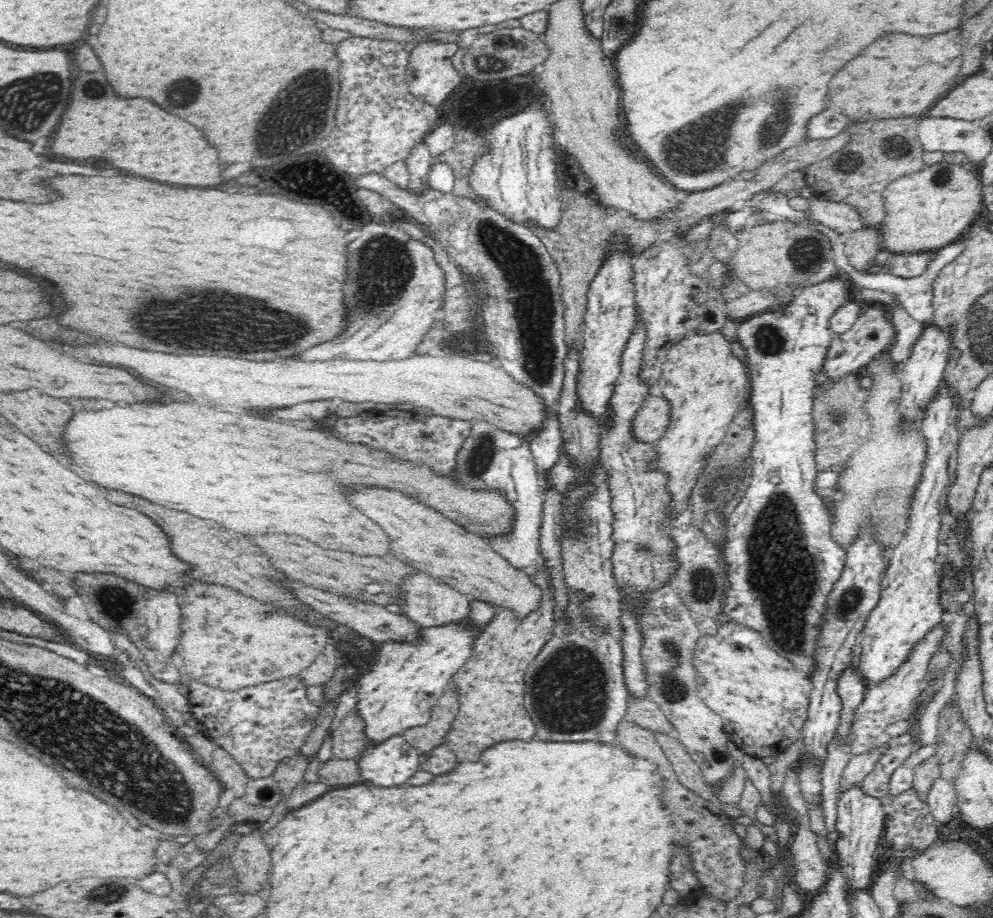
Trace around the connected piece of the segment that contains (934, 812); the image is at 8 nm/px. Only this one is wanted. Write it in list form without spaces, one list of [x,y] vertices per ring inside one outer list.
[[[939,776],[930,787],[927,796],[931,816],[939,824],[946,825],[957,812],[957,794],[952,783]]]

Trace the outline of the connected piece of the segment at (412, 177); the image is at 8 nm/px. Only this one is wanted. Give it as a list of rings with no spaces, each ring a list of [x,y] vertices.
[[[424,140],[416,142],[410,148],[408,158],[405,158],[404,164],[409,172],[409,182],[407,190],[417,195],[422,193],[427,187],[427,182],[422,179],[428,176],[431,166],[434,163],[433,154]]]

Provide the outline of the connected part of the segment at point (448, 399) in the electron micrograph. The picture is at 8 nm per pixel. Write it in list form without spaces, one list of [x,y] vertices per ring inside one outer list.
[[[78,344],[78,346],[68,346],[66,348],[70,356],[78,358],[78,360],[86,360],[86,362],[92,362],[92,364],[106,364],[106,366],[118,366],[118,368],[126,368],[130,372],[136,372],[136,376],[152,382],[152,384],[158,384],[158,392],[162,396],[158,397],[158,403],[162,402],[164,398],[166,404],[168,402],[199,402],[203,406],[207,407],[229,407],[229,410],[236,411],[236,408],[241,412],[249,410],[251,408],[284,408],[284,406],[294,406],[294,404],[300,404],[300,402],[312,402],[312,400],[330,400],[330,398],[338,398],[342,396],[342,400],[346,402],[354,402],[355,404],[360,403],[374,403],[375,405],[379,403],[384,403],[391,407],[408,407],[412,409],[417,408],[431,408],[434,410],[436,415],[448,417],[448,418],[460,418],[466,421],[473,420],[485,420],[487,423],[493,424],[494,426],[500,428],[500,430],[505,430],[506,432],[513,432],[514,434],[521,435],[523,438],[531,438],[531,434],[536,432],[538,428],[542,428],[542,420],[546,418],[544,415],[544,404],[542,398],[539,398],[532,389],[524,387],[524,385],[516,382],[512,376],[508,375],[506,371],[498,366],[492,366],[488,362],[478,362],[478,360],[470,360],[470,358],[454,358],[448,360],[446,358],[440,358],[440,356],[431,356],[426,354],[426,356],[416,356],[416,358],[404,358],[404,360],[388,360],[388,362],[378,361],[378,360],[326,360],[326,362],[304,362],[296,356],[290,356],[290,358],[278,358],[278,360],[270,360],[270,362],[256,362],[256,360],[244,360],[244,358],[228,358],[228,356],[188,356],[188,354],[162,354],[162,352],[150,352],[150,350],[138,350],[138,348],[128,348],[128,346],[100,346],[100,344]]]

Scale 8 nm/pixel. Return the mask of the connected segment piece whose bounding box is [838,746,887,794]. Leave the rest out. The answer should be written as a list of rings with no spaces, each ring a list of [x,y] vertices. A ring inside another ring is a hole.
[[[880,747],[875,751],[870,751],[864,754],[851,756],[847,761],[846,768],[841,774],[838,791],[842,794],[844,791],[852,787],[860,787],[863,780],[874,770],[878,758],[882,756],[886,747]]]

